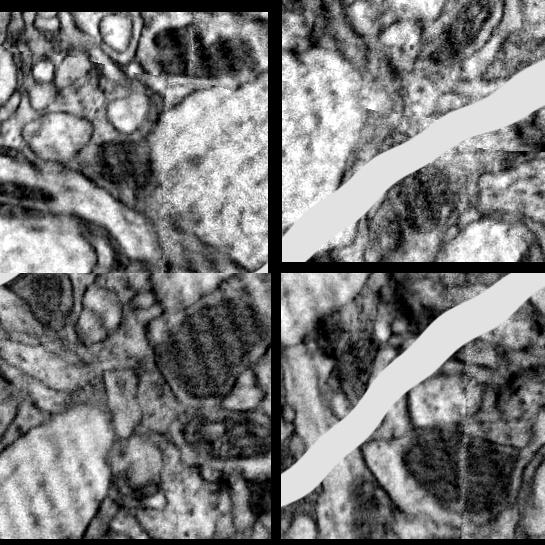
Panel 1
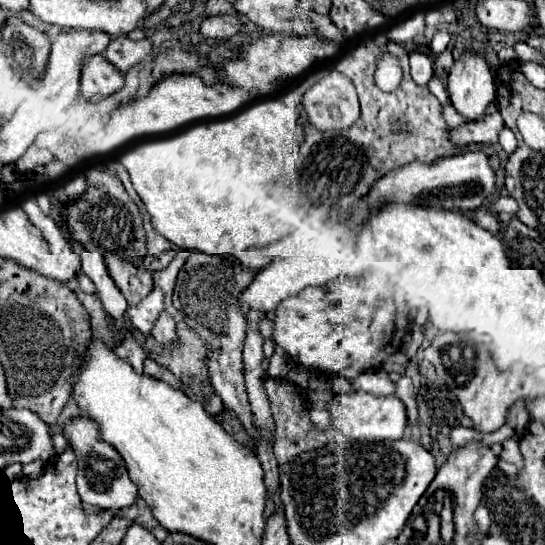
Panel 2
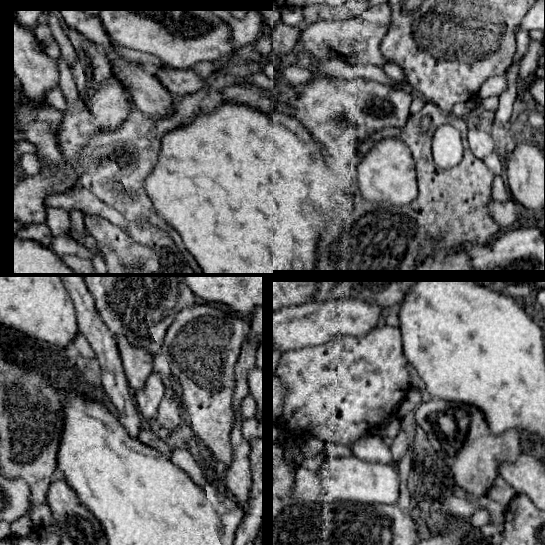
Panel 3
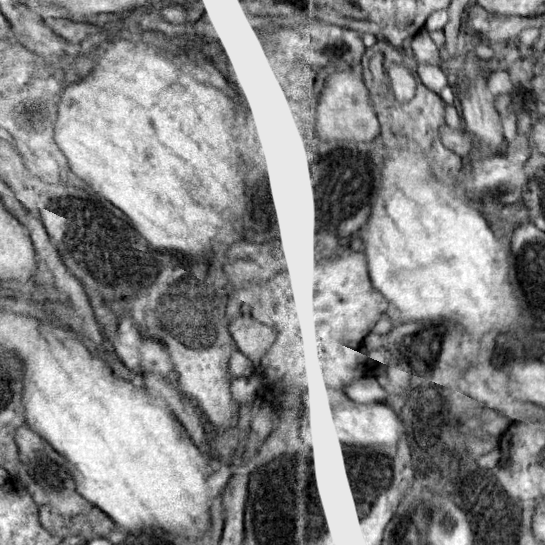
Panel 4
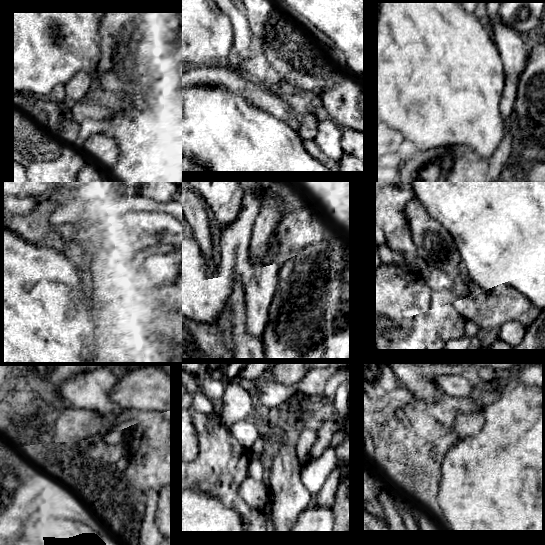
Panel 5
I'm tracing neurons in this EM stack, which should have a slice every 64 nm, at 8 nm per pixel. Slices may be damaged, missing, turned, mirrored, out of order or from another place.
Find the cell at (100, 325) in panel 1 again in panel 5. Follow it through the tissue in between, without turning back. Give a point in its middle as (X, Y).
(357, 144)

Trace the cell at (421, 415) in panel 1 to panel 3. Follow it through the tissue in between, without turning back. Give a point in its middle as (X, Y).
(346, 479)

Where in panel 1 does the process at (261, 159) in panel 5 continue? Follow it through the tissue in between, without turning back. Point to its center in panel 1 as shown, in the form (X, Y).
(40, 495)

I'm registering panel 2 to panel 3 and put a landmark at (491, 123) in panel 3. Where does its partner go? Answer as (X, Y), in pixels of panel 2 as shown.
(430, 45)

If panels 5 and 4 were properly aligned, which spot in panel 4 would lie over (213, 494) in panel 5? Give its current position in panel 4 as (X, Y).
(413, 139)

